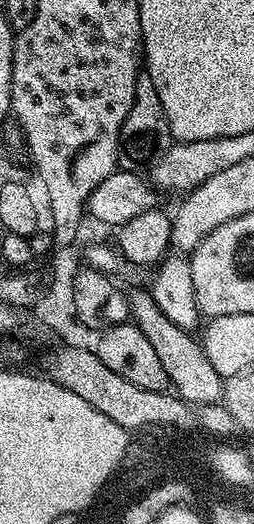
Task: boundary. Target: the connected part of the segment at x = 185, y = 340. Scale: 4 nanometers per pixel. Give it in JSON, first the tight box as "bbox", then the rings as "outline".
{"bbox":[129,290,225,404],"outline":[[[148,290],[132,292],[129,295],[129,318],[143,333],[143,337],[151,341],[159,361],[163,364],[163,369],[167,372],[172,390],[184,399],[186,404],[221,403],[221,394],[225,388],[223,376],[215,373],[211,361],[207,361],[207,353],[201,348],[200,342],[196,338],[192,339],[194,336],[190,332],[168,320],[159,309],[159,305],[155,305],[153,296]]]}

